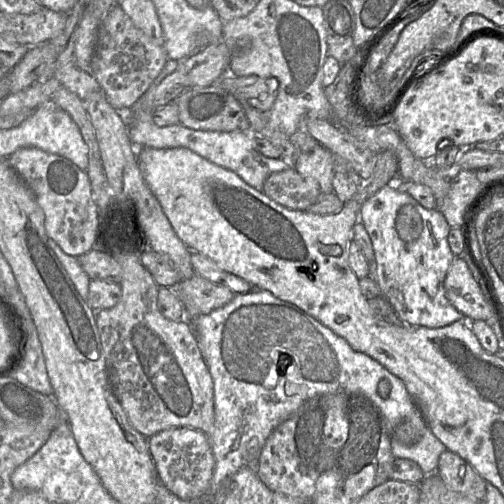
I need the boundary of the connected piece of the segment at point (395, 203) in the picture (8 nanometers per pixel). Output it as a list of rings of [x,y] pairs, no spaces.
[[[386,185],[364,202],[360,220],[371,240],[376,282],[404,323],[441,328],[465,318],[447,299],[444,281],[455,259],[448,244],[451,229],[437,209],[427,209],[409,194]]]

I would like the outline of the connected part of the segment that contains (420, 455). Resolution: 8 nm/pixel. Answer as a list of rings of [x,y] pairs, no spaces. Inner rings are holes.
[[[426,428],[414,445],[404,445],[393,437],[391,440],[393,456],[414,461],[425,475],[436,471],[439,457],[445,450],[445,445],[433,435],[429,428]]]

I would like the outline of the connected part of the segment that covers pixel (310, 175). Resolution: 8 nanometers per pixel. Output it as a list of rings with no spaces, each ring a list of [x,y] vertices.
[[[322,145],[311,151],[298,151],[293,167],[299,175],[312,181],[322,194],[334,193],[332,178],[335,172],[335,156]]]

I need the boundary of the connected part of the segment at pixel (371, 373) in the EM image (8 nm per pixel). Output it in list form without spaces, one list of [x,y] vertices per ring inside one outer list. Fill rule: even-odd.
[[[252,289],[249,292],[236,294],[229,303],[211,311],[208,314],[201,314],[197,316],[190,325],[202,357],[208,366],[214,384],[214,429],[212,433],[206,434],[210,441],[212,453],[215,459],[212,484],[218,484],[224,478],[231,476],[243,467],[248,467],[257,473],[260,455],[270,434],[281,422],[291,416],[305,401],[316,396],[344,390],[352,393],[358,393],[367,397],[381,410],[385,416],[391,434],[395,427],[400,422],[404,421],[405,418],[412,412],[414,407],[417,407],[409,395],[404,382],[399,377],[392,374],[383,365],[369,355],[354,350],[345,339],[335,334],[330,328],[304,312],[299,307],[275,297],[268,291]],[[382,379],[387,379],[391,384],[391,392],[388,398],[381,397],[377,391],[378,384]]]

